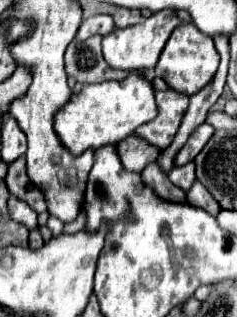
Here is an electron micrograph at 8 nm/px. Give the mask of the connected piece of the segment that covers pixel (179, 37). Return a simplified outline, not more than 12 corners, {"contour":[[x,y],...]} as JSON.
{"contour":[[193,22],[173,30],[155,76],[195,94],[217,72],[213,40]]}

